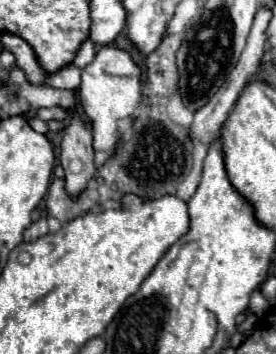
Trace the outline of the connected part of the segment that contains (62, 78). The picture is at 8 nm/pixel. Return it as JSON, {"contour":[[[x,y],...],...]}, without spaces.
{"contour":[[[75,64],[65,66],[61,72],[49,74],[45,78],[45,82],[53,88],[61,88],[61,90],[77,90],[79,82],[81,82],[81,70]]]}

